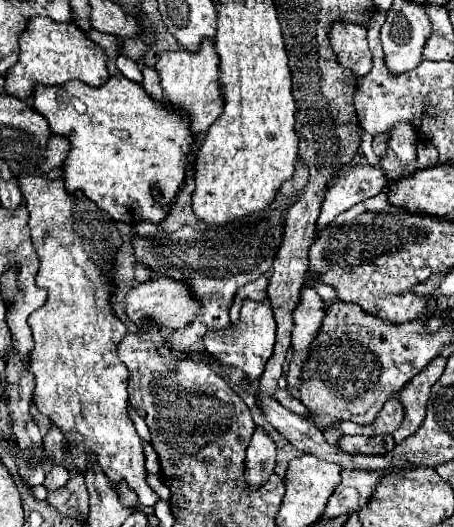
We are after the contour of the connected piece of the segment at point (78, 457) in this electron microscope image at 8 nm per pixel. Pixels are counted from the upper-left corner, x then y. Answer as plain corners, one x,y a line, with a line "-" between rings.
22,173
16,175
18,187
22,191
26,209
30,213
30,231
32,243
40,257
40,269
36,275
36,285
48,291
48,299
42,309
34,311
28,317
28,325
34,335
34,349
30,353
30,371
36,377
34,403
40,413
48,415
54,425
58,425
68,439
72,451
72,465
80,471
86,469
90,455
98,457
100,467
110,477
112,483
120,479
128,481
130,487
138,493
140,505
152,507
158,495
148,487
146,469
144,469
144,451
138,433
128,417
128,369
118,359
118,343
126,335
126,325
116,317
110,297
114,295
114,263
116,253
122,249
122,235
116,227
116,221
102,211
84,191
68,193
64,179
48,179
44,175

